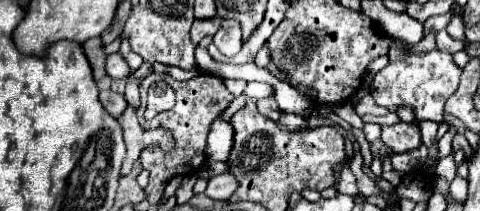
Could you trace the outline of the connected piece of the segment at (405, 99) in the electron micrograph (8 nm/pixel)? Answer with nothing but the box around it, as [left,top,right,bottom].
[371,40,461,124]

